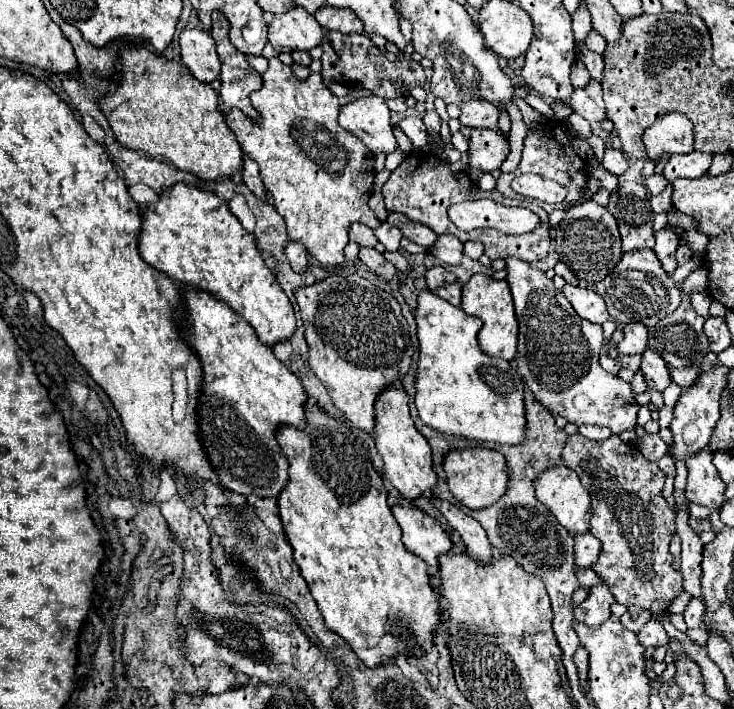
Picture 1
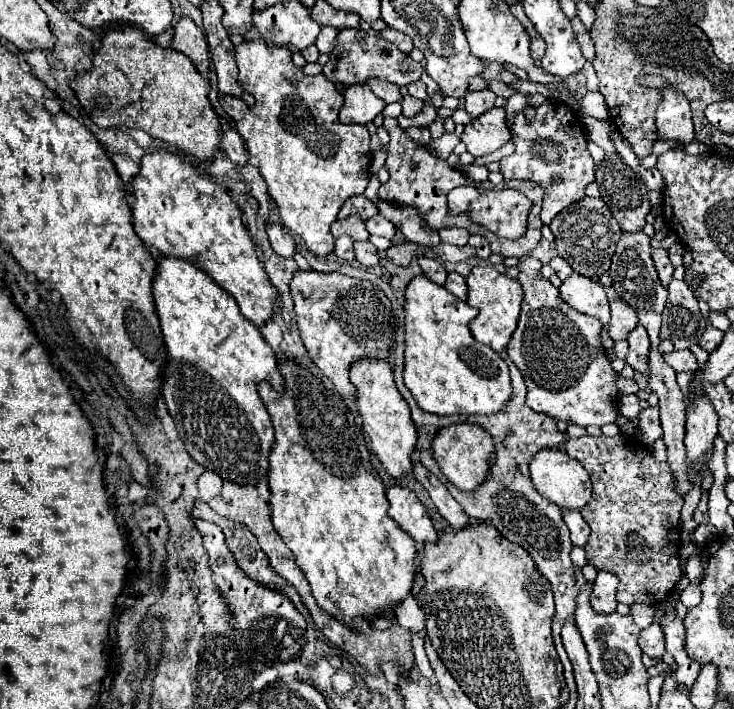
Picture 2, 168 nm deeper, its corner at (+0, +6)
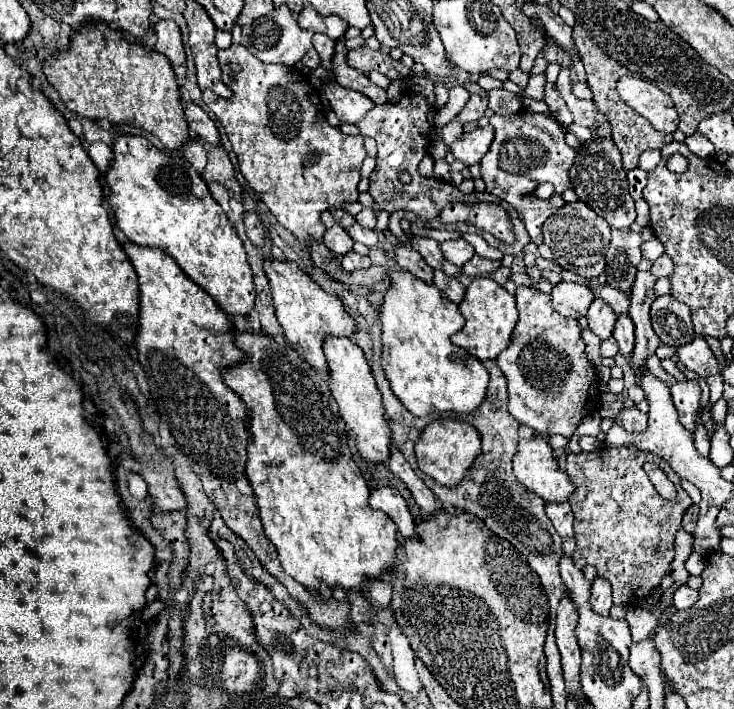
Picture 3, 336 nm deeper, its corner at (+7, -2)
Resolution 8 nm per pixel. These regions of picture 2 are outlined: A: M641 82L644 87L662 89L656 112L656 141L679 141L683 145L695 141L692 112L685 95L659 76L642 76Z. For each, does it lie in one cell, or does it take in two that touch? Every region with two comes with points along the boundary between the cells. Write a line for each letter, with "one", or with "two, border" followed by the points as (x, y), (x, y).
A: one

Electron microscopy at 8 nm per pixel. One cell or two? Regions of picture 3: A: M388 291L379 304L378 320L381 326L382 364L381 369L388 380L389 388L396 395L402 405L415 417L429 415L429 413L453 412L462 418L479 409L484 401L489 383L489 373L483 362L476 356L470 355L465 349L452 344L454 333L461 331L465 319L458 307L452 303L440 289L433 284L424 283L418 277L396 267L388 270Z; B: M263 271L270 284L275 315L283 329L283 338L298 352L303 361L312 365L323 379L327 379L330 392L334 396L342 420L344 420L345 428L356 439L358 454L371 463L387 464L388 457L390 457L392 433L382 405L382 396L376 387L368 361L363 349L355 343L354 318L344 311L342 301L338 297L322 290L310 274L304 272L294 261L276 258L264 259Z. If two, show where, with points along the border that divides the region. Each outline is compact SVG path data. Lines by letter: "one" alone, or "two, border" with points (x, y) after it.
A: one
B: two, border (354, 340), (345, 336), (329, 335), (322, 342), (321, 348), (327, 362), (327, 378)

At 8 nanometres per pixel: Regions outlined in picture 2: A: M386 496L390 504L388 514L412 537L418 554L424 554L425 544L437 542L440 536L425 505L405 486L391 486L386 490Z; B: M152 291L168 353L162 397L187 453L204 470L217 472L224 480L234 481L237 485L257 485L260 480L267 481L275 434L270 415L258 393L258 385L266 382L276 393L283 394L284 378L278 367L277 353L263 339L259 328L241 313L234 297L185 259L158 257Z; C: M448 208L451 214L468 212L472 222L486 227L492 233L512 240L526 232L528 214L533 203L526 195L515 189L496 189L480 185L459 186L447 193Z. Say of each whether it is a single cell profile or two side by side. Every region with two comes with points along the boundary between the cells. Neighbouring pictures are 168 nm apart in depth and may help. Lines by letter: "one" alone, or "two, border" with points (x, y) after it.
A: one
B: one
C: one

